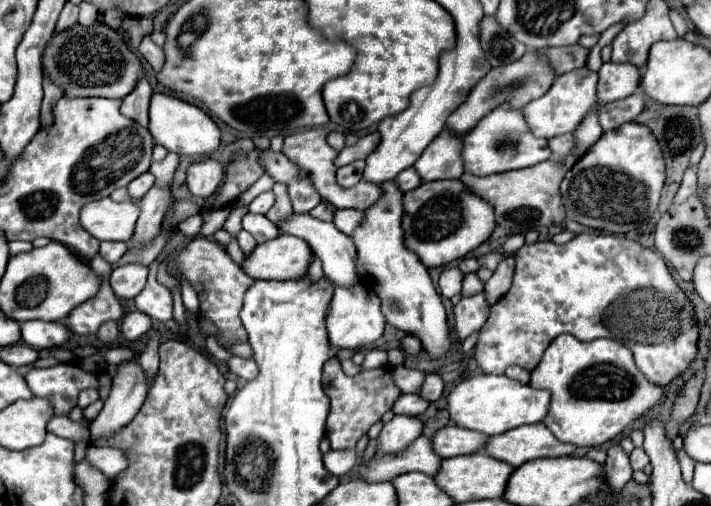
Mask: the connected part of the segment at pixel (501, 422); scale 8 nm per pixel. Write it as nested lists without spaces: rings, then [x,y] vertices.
[[[477,375],[465,379],[451,391],[447,409],[459,427],[473,429],[483,435],[499,435],[527,423],[543,421],[549,411],[549,401],[549,391],[523,385],[521,381],[509,379],[507,375]]]

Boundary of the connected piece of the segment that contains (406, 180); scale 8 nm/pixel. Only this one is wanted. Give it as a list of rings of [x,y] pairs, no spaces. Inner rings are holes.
[[[409,167],[409,169],[401,171],[393,181],[395,181],[395,185],[397,185],[403,193],[405,193],[405,191],[415,189],[415,187],[421,183],[421,179],[419,179],[419,175],[417,175],[417,171],[415,171],[413,167]]]

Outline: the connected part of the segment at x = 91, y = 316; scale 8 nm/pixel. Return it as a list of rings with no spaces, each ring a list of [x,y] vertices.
[[[95,255],[95,259],[89,265],[93,271],[99,271],[101,285],[93,299],[81,303],[63,319],[65,327],[73,335],[97,333],[97,329],[103,321],[109,321],[109,319],[119,321],[123,317],[123,307],[121,307],[117,295],[113,295],[113,289],[109,287],[109,275],[111,275],[113,267],[105,259],[99,259],[99,255]]]

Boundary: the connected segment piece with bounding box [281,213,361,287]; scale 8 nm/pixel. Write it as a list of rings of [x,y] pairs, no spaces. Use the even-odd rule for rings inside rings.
[[[303,213],[303,215],[291,215],[283,225],[281,225],[281,231],[283,233],[289,233],[289,235],[295,235],[295,237],[301,237],[309,243],[309,247],[315,251],[315,255],[321,259],[323,263],[323,273],[325,277],[339,285],[339,287],[355,287],[361,279],[357,277],[357,267],[355,267],[355,259],[357,259],[357,249],[355,249],[355,243],[351,237],[343,235],[341,231],[337,231],[337,227],[333,227],[333,223],[327,223],[327,221],[319,221],[315,217],[311,217],[309,213]]]

